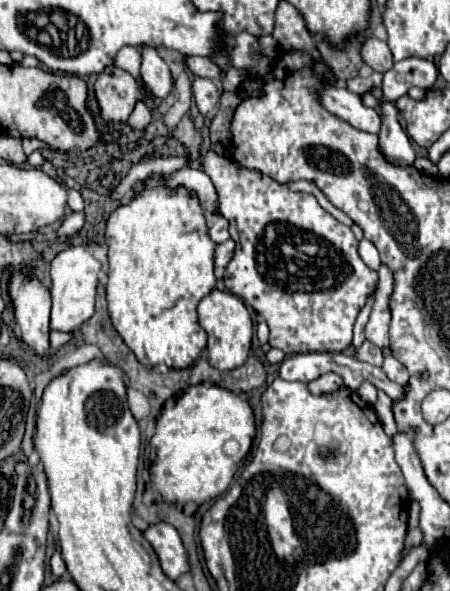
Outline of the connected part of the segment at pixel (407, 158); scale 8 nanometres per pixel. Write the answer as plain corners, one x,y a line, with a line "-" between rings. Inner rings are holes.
373,86
369,90
379,102
381,102
381,132
379,132
379,150
385,154
385,158
395,166
409,166
415,160
413,144
405,130
401,128
397,120
397,108
393,102
383,100
381,86

